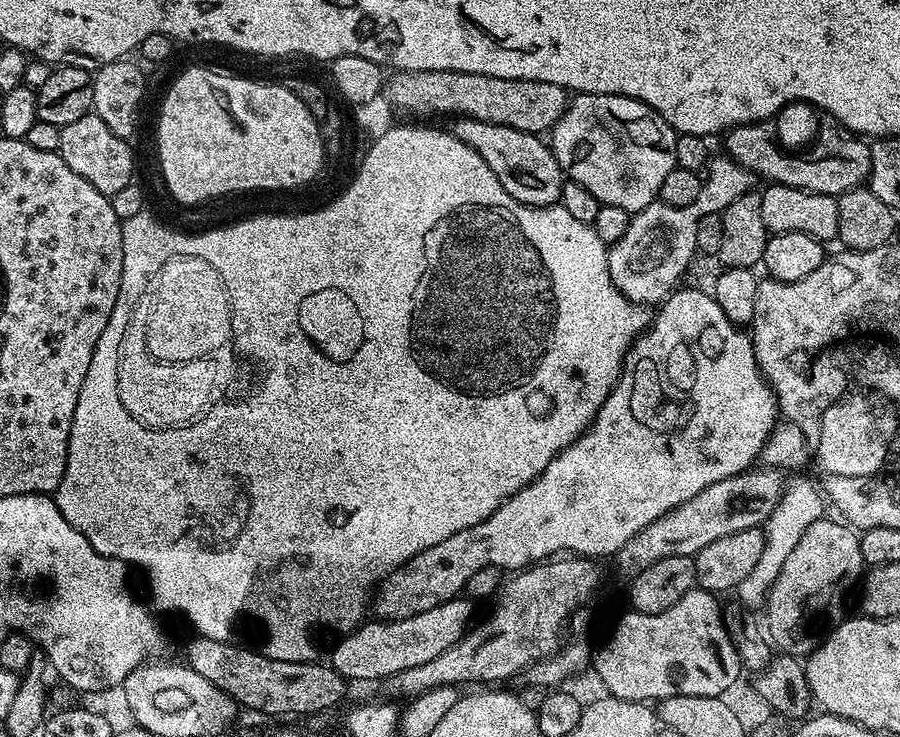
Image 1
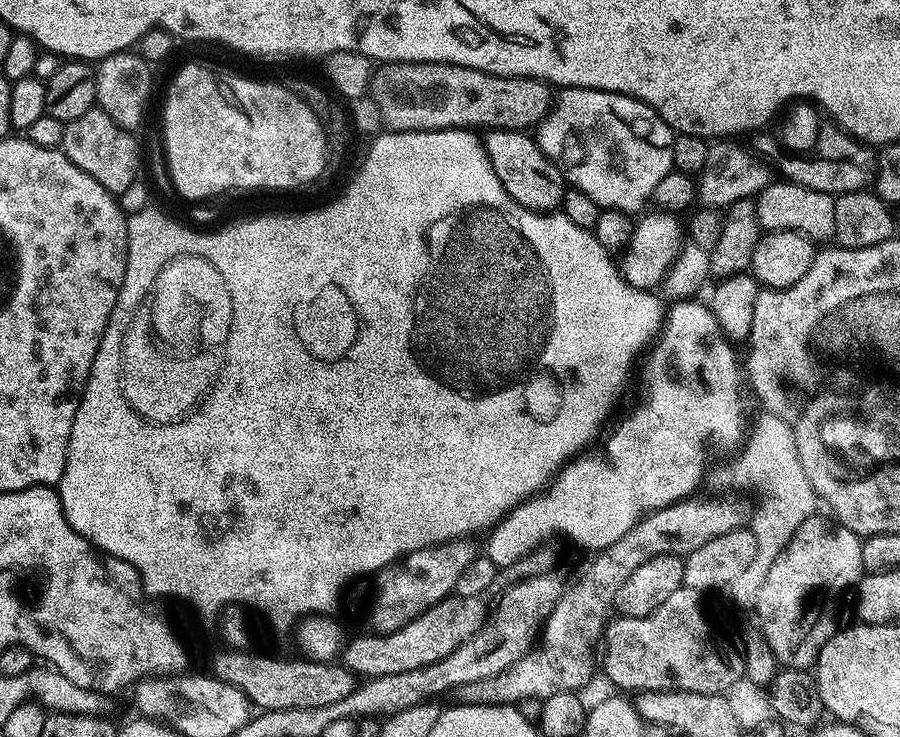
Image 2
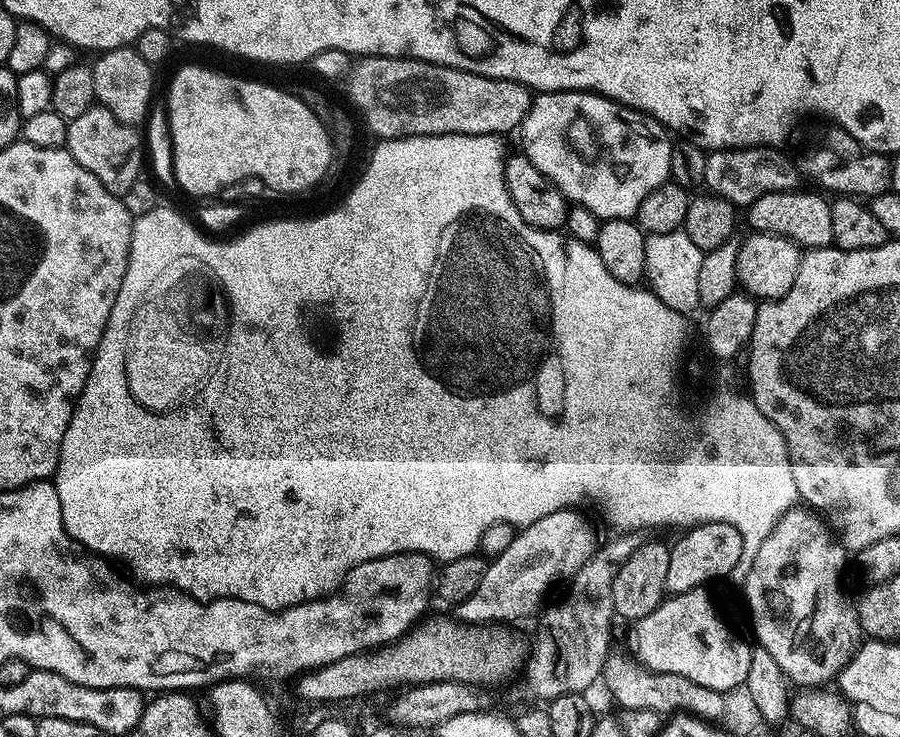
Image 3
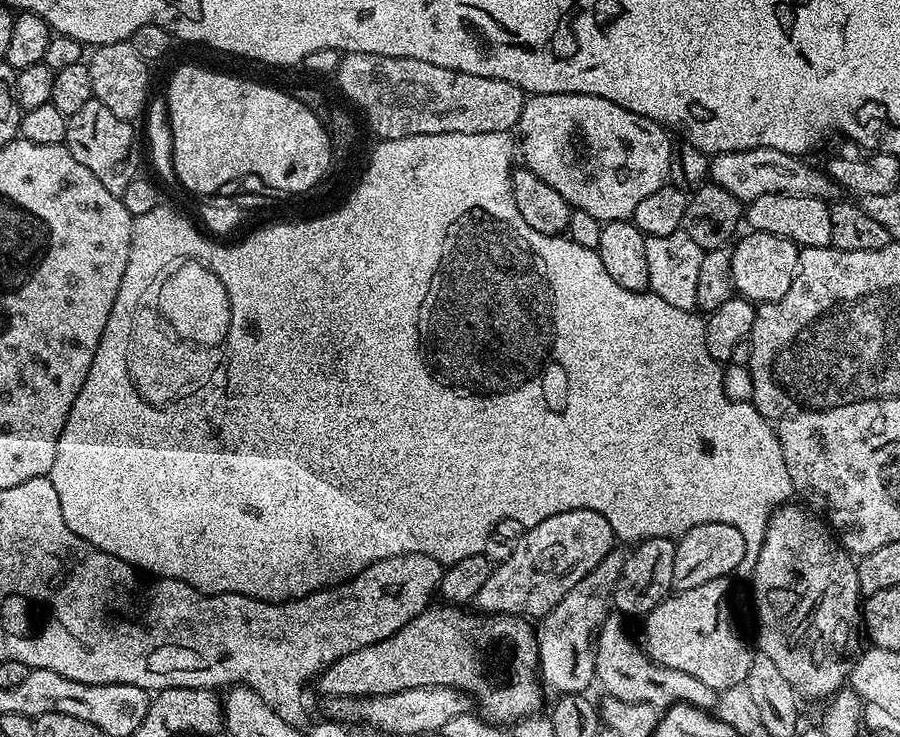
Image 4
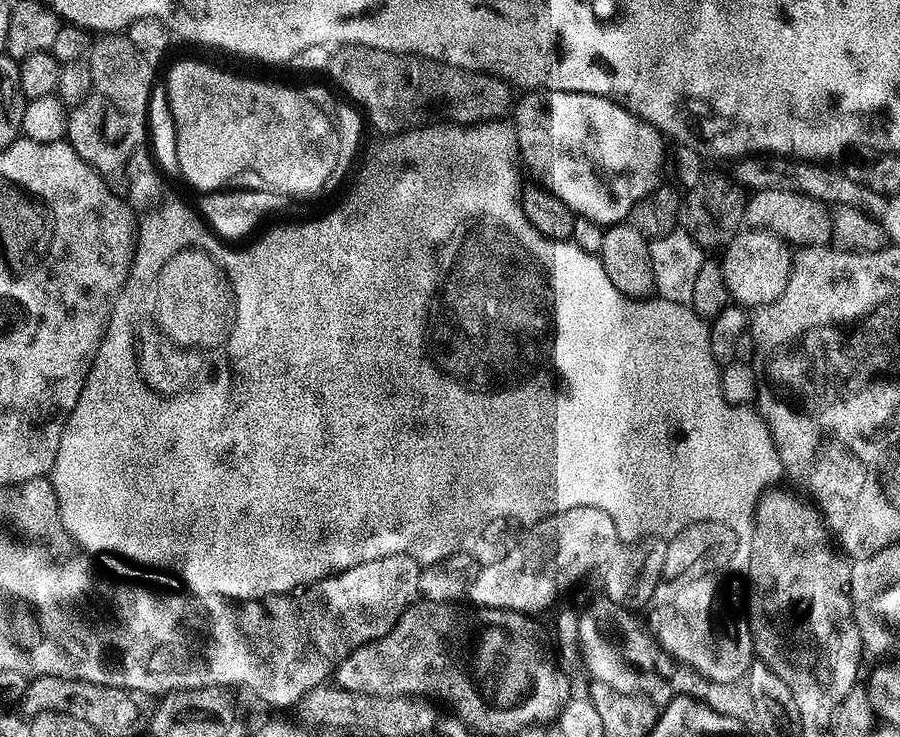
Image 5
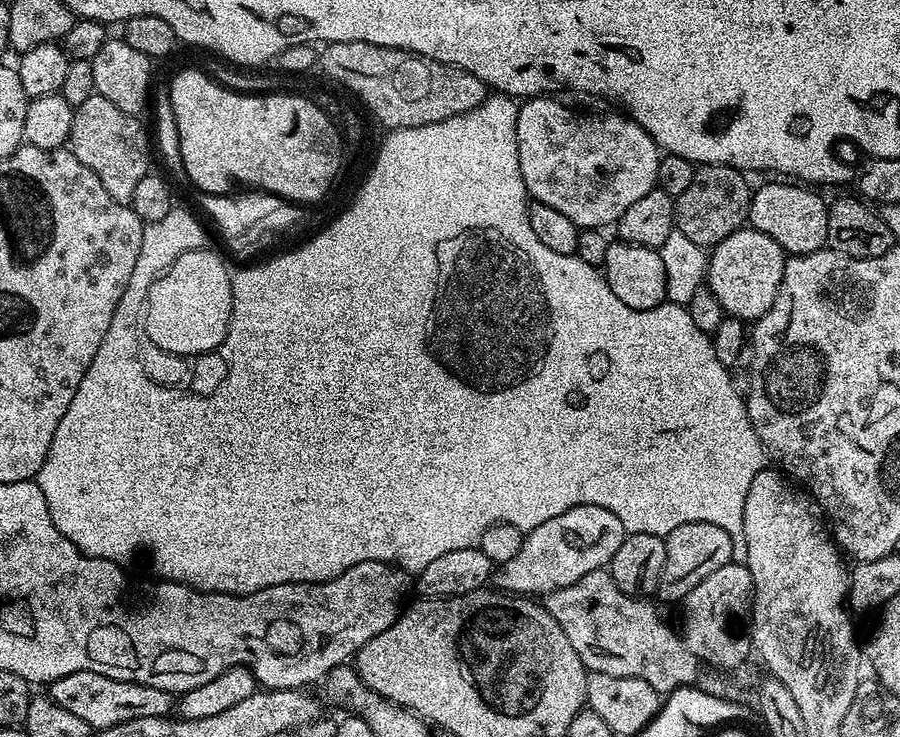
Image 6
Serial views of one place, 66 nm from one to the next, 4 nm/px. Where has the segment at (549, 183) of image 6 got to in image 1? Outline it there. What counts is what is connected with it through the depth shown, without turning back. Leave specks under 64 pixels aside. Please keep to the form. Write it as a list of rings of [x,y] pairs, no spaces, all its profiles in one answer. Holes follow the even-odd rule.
[[[593,92],[573,95],[562,118],[550,129],[550,147],[567,179],[578,182],[598,198],[600,205],[622,206],[629,214],[642,211],[658,200],[662,181],[676,168],[678,133],[650,106],[628,96],[595,96]]]

